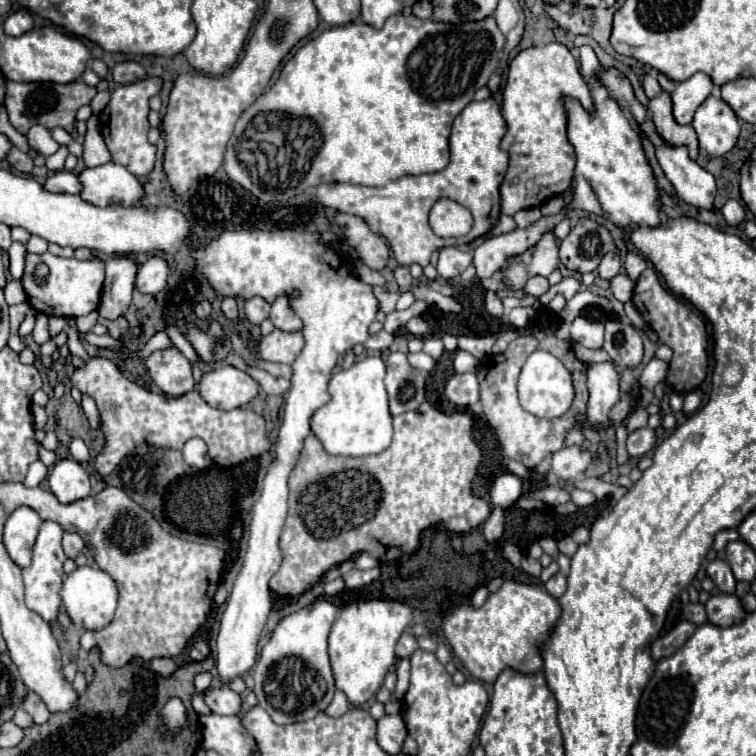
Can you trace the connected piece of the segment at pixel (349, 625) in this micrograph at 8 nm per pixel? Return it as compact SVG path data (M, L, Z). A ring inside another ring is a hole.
M356 599L342 607L342 613L330 631L330 663L336 675L336 687L348 695L350 705L364 705L372 699L384 677L394 665L394 647L398 637L412 621L412 607L388 599Z

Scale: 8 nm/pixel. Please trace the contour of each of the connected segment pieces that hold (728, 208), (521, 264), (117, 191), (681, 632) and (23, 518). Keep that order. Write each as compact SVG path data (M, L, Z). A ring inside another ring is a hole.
M734 199L726 201L726 205L722 207L722 215L724 215L724 219L728 221L728 225L738 225L738 223L744 221L744 209L742 209L742 205L740 205L738 201L734 201Z
M546 233L540 243L536 243L536 247L530 247L522 255L512 257L504 267L504 273L510 281L510 289L522 289L526 279L530 279L532 275L548 277L552 271L558 269L558 265L560 257L554 233Z
M106 163L94 169L86 167L80 173L80 181L84 185L80 197L98 207L110 207L112 203L122 207L134 207L146 197L140 179L118 163Z
M680 621L672 631L668 631L666 635L658 637L652 643L652 659L660 661L660 659L666 659L666 657L674 655L686 643L686 639L694 633L694 629L696 629L694 623Z
M18 507L10 513L4 525L4 545L18 567L28 567L40 525L42 519L32 507Z

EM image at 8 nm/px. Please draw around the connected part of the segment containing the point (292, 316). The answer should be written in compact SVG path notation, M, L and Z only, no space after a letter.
M280 295L272 303L270 321L274 323L276 329L282 329L282 331L298 331L298 329L302 329L302 319L290 307L290 295Z

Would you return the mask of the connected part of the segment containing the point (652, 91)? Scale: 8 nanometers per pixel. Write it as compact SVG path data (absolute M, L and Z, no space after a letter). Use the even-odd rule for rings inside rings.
M646 73L646 75L644 75L644 81L642 81L642 87L644 87L644 91L646 91L648 99L650 99L650 97L656 97L656 95L660 93L660 89L662 89L662 87L658 85L658 81L656 81L656 79L654 79L654 77L650 75L650 73Z

